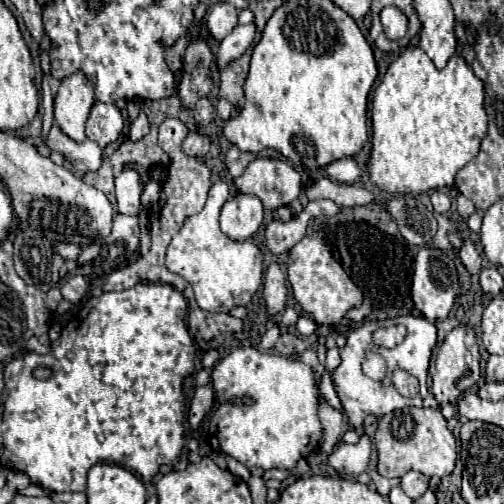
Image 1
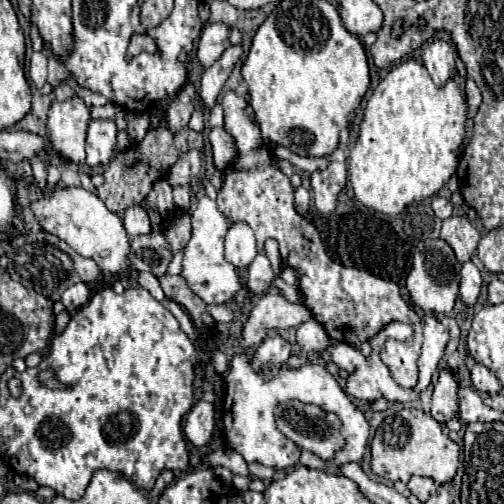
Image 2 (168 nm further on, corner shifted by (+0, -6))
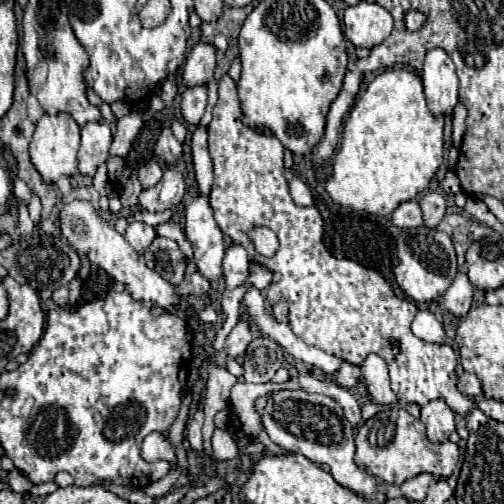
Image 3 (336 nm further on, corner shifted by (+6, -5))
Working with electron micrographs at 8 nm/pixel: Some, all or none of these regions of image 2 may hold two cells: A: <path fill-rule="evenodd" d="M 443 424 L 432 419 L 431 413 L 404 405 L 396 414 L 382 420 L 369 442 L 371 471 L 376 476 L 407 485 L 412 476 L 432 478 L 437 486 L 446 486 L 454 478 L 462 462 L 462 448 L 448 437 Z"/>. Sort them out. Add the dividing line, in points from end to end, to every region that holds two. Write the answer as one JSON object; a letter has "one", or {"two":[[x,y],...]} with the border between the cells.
{"A":"one"}

